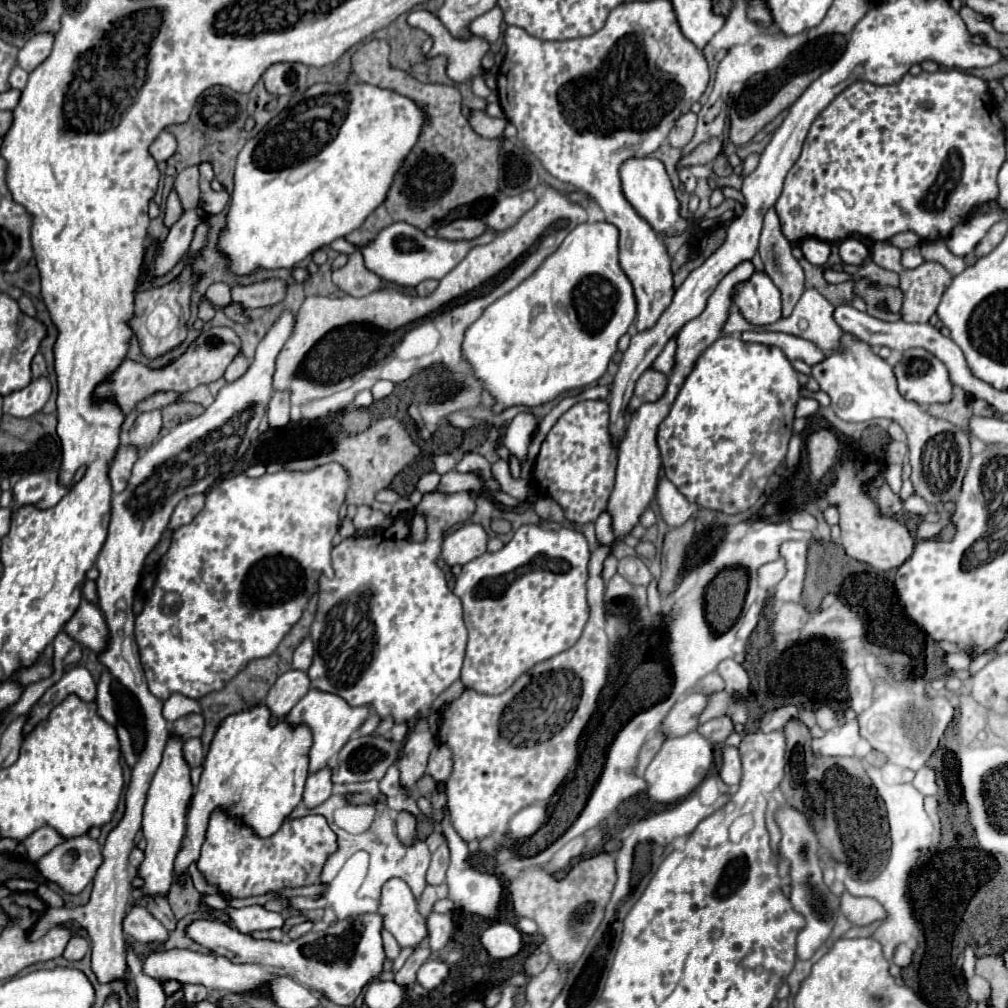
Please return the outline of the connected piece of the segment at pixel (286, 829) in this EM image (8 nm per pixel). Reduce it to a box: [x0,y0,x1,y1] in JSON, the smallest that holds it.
[197,811,337,897]

